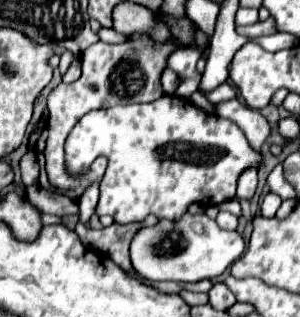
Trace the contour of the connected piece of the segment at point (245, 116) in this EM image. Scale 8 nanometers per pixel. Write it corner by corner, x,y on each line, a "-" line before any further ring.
238,99
218,103
216,109
218,109
218,117
234,121
244,131
244,135
254,151
258,151
258,153
262,151
262,145
270,137
272,129
270,129
268,119
258,109
252,109

